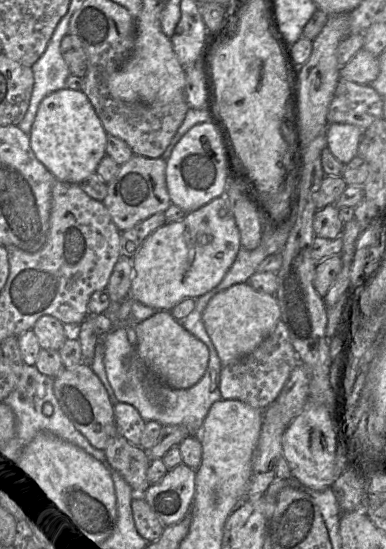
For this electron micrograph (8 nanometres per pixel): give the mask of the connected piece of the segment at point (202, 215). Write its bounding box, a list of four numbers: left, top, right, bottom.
[129,193,240,312]

